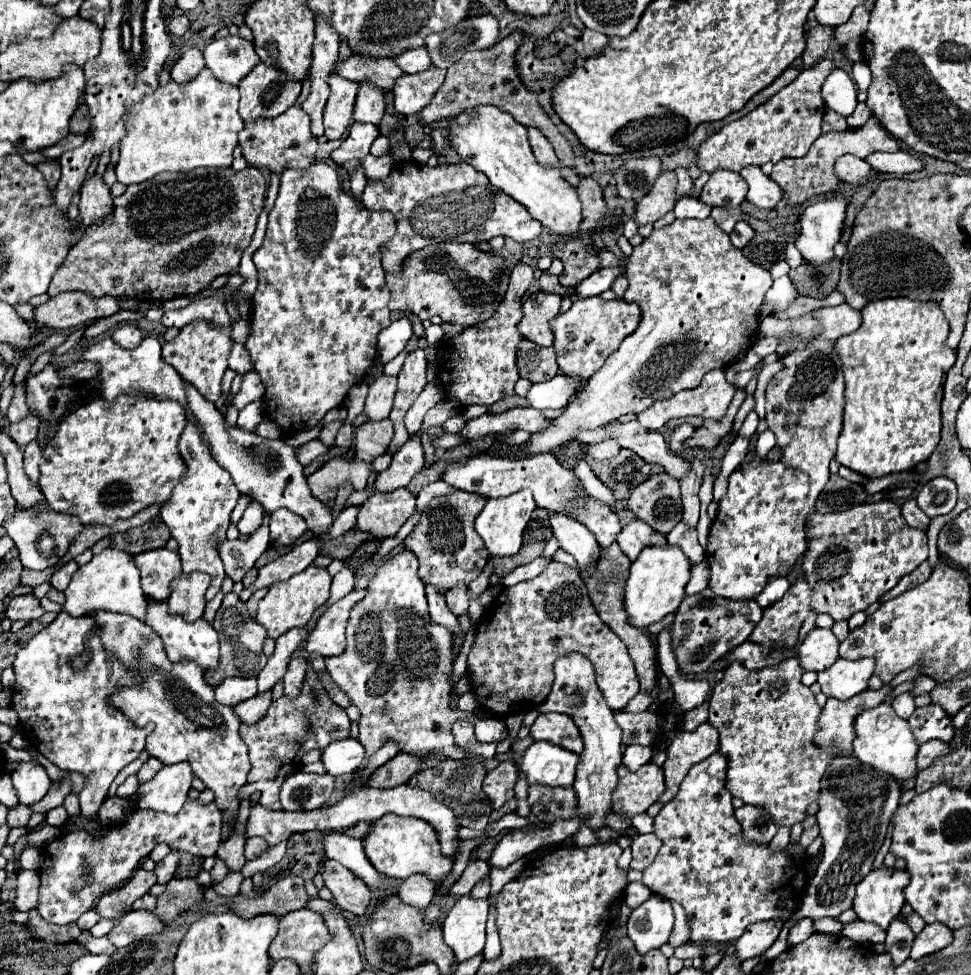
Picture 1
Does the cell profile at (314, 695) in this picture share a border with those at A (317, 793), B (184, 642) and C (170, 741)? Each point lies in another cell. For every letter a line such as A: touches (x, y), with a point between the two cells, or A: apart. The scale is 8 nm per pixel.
A: touches (281, 786)
B: apart
C: touches (248, 758)

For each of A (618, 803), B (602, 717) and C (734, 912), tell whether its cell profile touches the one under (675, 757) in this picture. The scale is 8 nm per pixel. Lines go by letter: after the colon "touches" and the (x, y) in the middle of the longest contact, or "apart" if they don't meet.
A: touches (664, 783)
B: apart
C: touches (687, 773)

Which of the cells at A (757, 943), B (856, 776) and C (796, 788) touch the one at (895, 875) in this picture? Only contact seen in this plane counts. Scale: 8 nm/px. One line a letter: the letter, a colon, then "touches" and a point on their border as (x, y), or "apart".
A: apart
B: touches (855, 888)
C: apart

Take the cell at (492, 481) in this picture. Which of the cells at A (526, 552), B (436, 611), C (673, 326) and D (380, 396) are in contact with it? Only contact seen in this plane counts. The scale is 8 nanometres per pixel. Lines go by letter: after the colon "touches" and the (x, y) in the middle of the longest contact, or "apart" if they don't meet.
A: touches (544, 508)
B: apart
C: touches (541, 453)
D: apart

